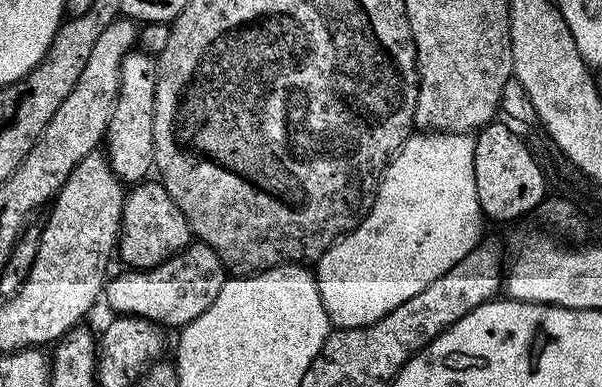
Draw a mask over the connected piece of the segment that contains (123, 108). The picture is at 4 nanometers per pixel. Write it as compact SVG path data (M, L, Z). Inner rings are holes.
M132 54L122 60L118 100L104 137L110 168L126 184L145 181L154 168L154 102L157 63Z

